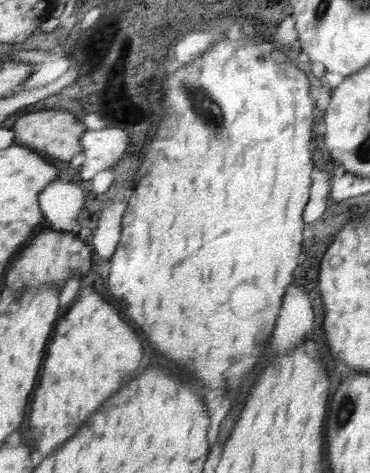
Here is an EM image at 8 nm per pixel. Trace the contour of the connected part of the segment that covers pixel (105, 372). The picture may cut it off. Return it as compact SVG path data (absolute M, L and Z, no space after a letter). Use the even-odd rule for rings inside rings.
M100 294L78 298L70 310L58 319L52 344L48 346L48 354L44 360L42 380L34 392L34 404L32 404L28 426L40 456L48 456L56 452L62 446L62 442L74 436L89 416L92 416L110 396L114 396L122 386L126 386L136 376L140 360L142 360L142 340L136 334L136 330L122 320L116 306L108 304Z

